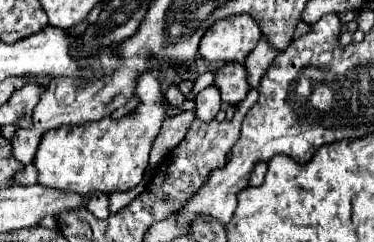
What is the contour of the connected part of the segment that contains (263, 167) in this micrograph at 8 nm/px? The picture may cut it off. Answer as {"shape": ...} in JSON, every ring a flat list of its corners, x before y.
{"shape":[[267,162,255,164,255,168,253,168,253,172,251,172,249,184,251,184,251,186,261,186,261,184,263,184,263,178,265,178,265,172,267,172]]}

